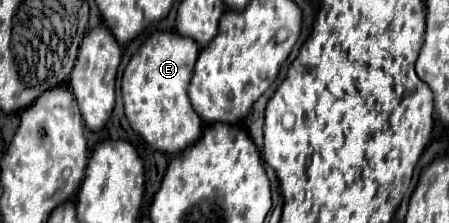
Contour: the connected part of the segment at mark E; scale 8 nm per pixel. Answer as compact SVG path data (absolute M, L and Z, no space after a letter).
M152 33L130 59L122 77L122 99L130 127L154 149L178 155L192 147L202 135L202 119L188 97L198 45L178 33Z

